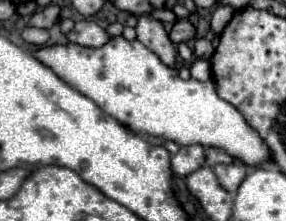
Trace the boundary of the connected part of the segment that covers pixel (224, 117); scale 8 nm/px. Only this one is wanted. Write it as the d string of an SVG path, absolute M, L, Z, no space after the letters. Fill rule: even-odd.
M116 36L100 48L84 48L78 44L50 46L50 48L40 48L36 52L36 58L48 68L52 68L66 84L70 84L72 88L94 100L96 106L100 106L100 110L104 110L106 114L110 114L112 118L116 118L118 122L122 122L124 126L128 126L138 134L158 136L164 140L172 140L180 146L202 144L202 146L224 148L228 150L228 154L232 154L234 158L242 160L248 166L262 164L268 160L268 146L260 142L260 136L256 134L256 130L252 130L246 124L242 114L216 94L216 86L212 80L206 82L198 82L194 78L182 80L174 68L164 66L160 58L156 58L156 54L152 54L152 50L148 50L138 40L128 42L126 38Z

